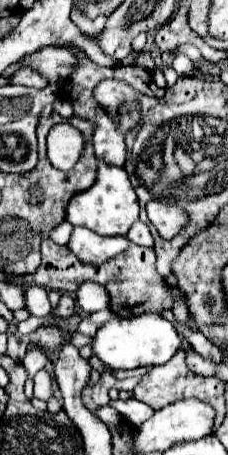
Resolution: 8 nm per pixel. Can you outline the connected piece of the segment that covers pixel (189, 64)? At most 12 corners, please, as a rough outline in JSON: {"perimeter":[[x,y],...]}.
{"perimeter":[[183,55],[173,57],[173,69],[177,75],[191,77],[195,63]]}

